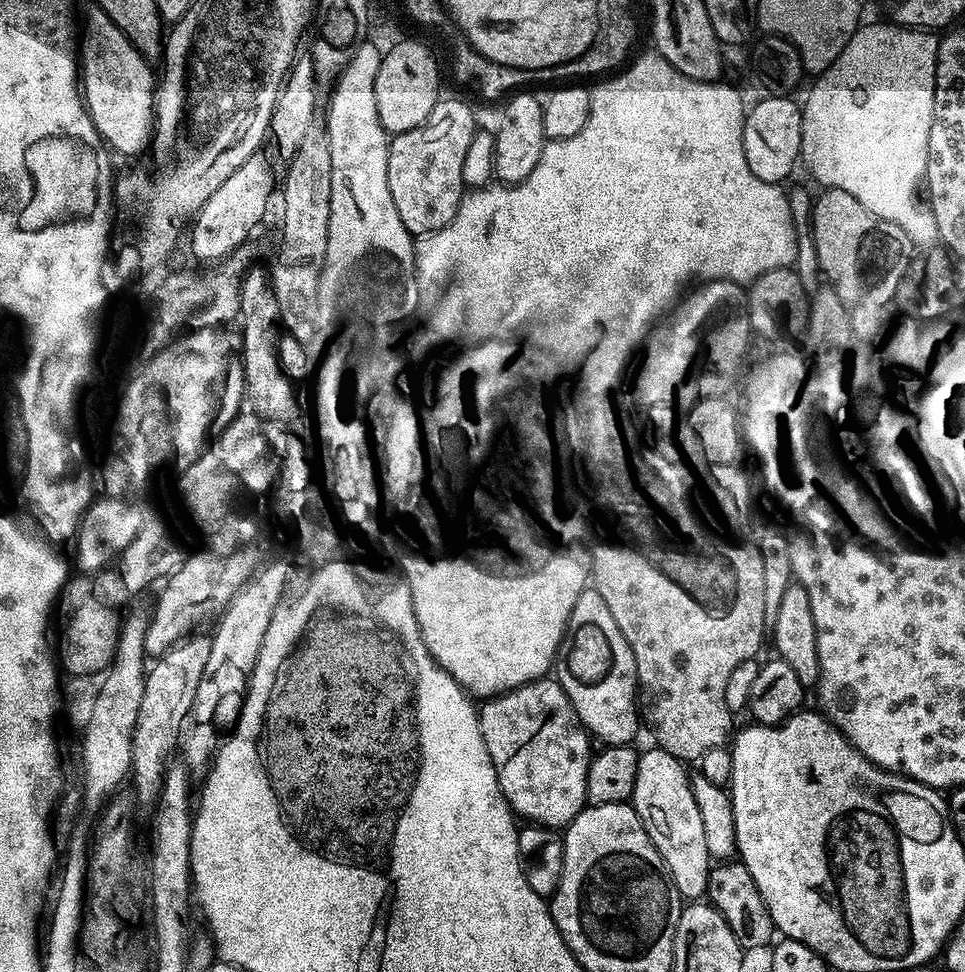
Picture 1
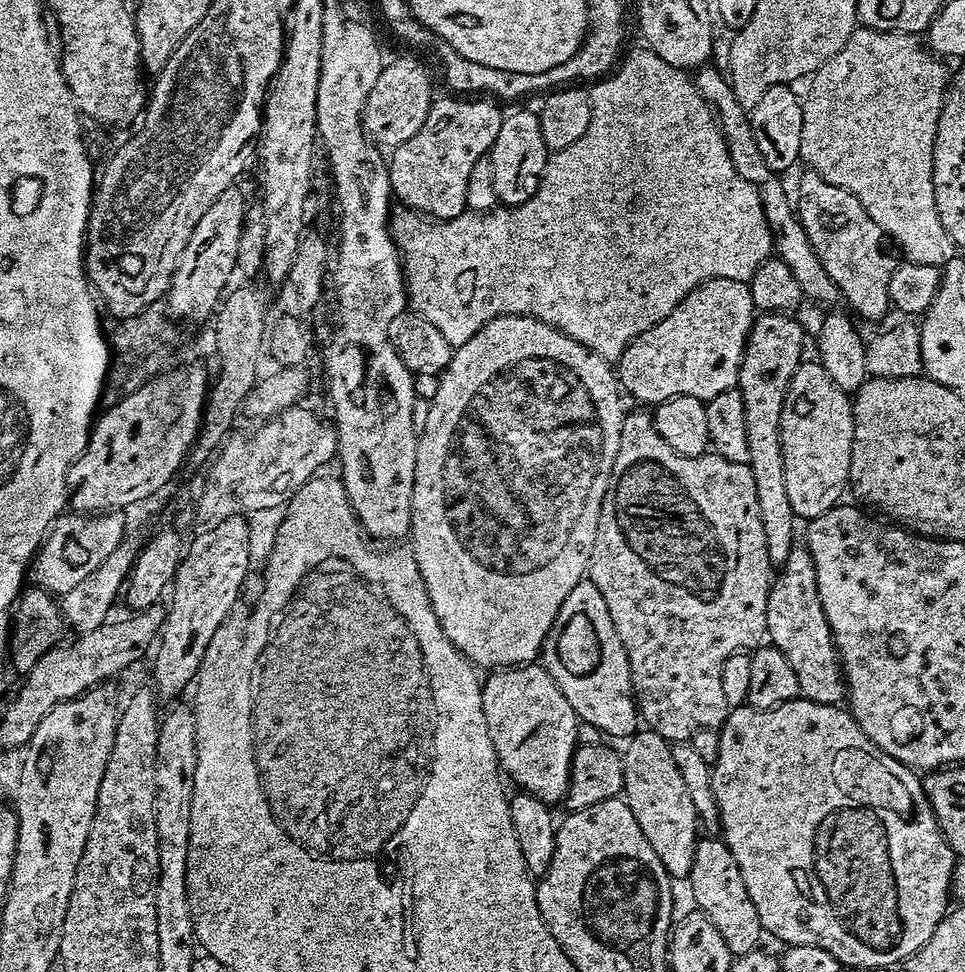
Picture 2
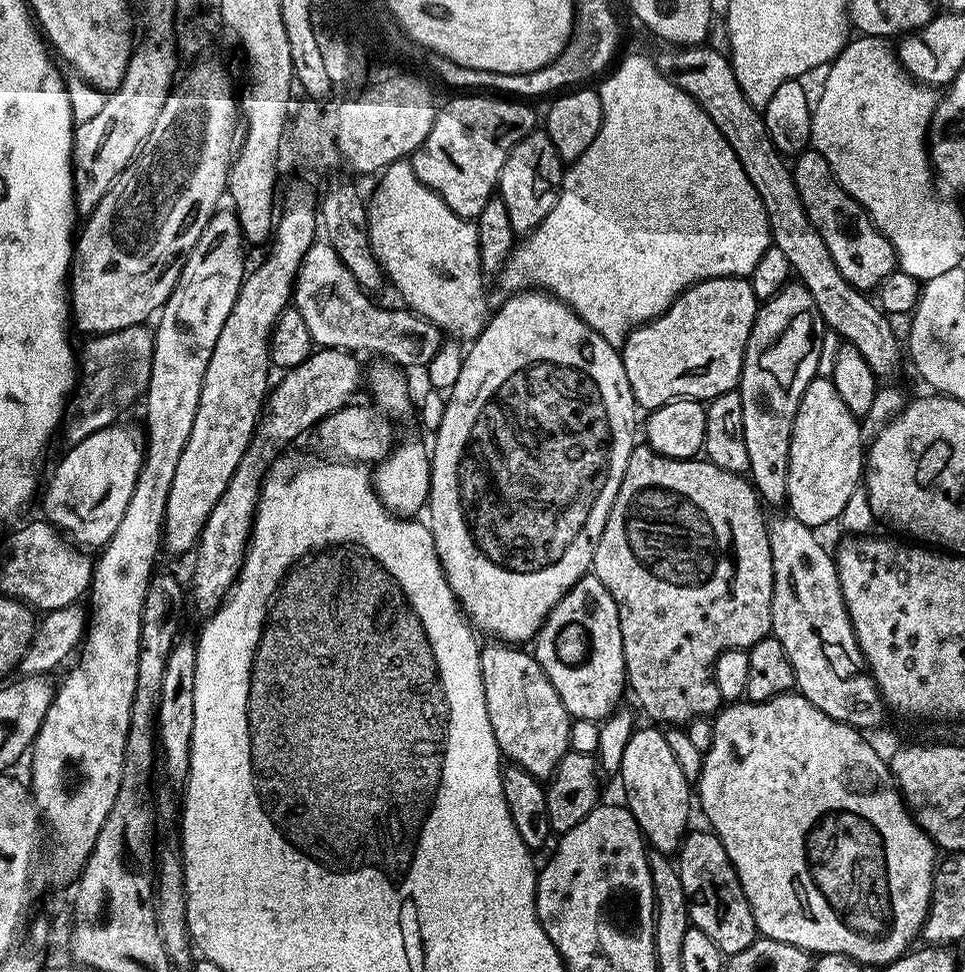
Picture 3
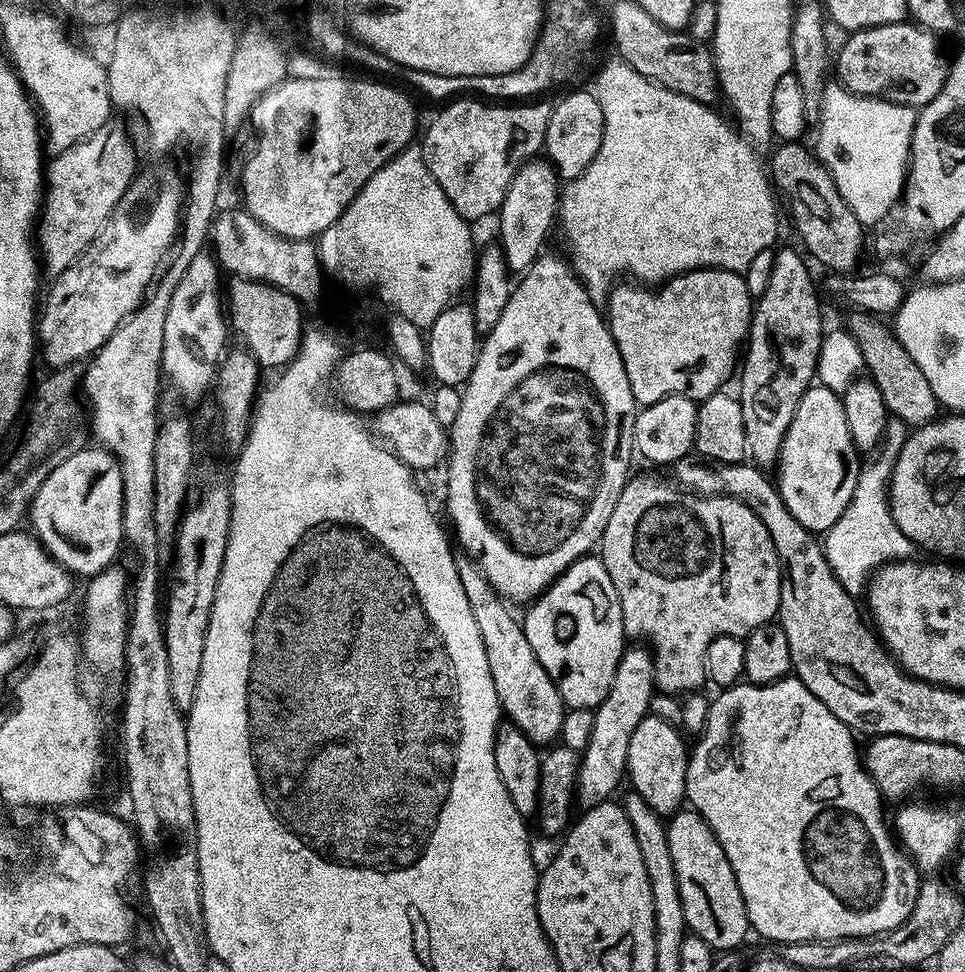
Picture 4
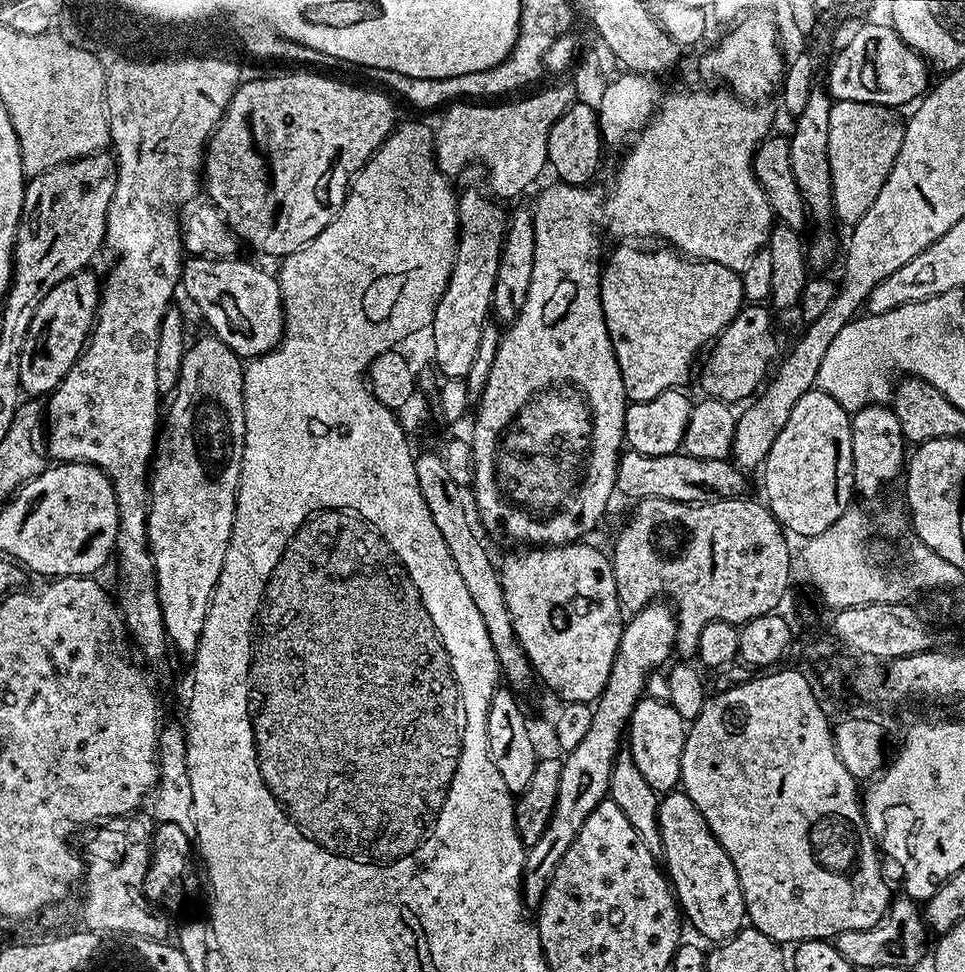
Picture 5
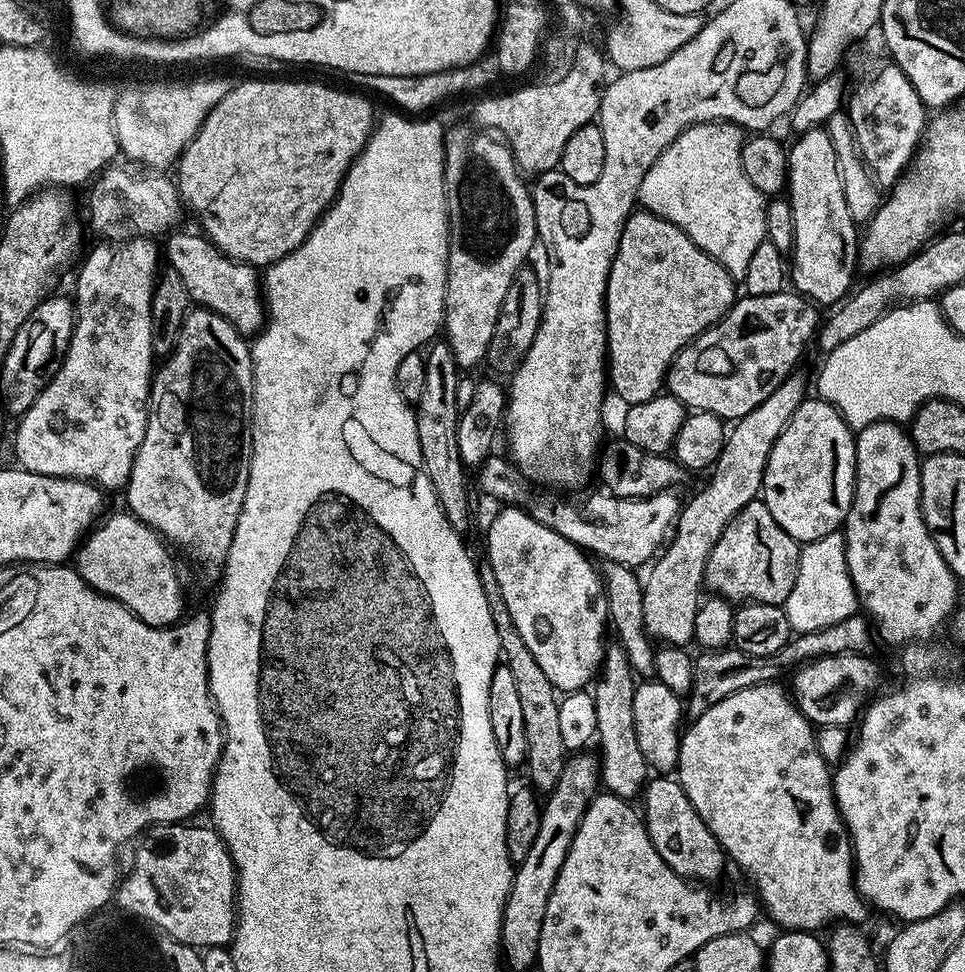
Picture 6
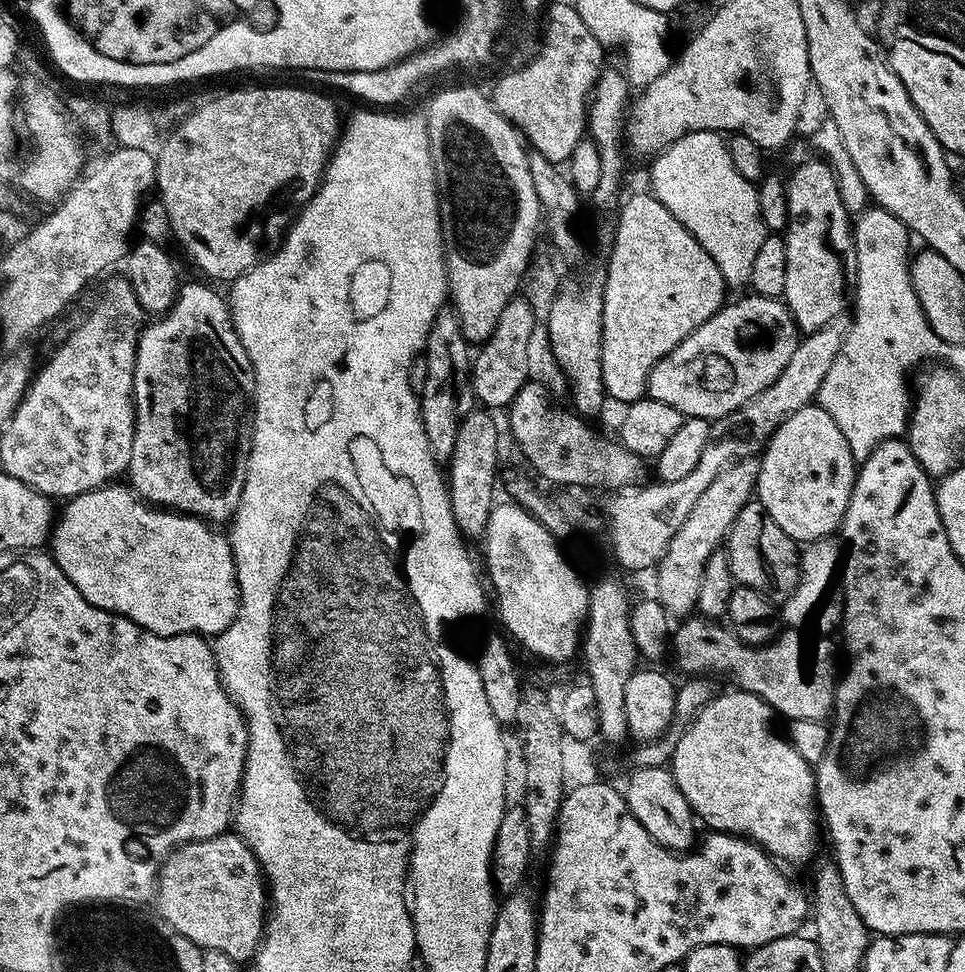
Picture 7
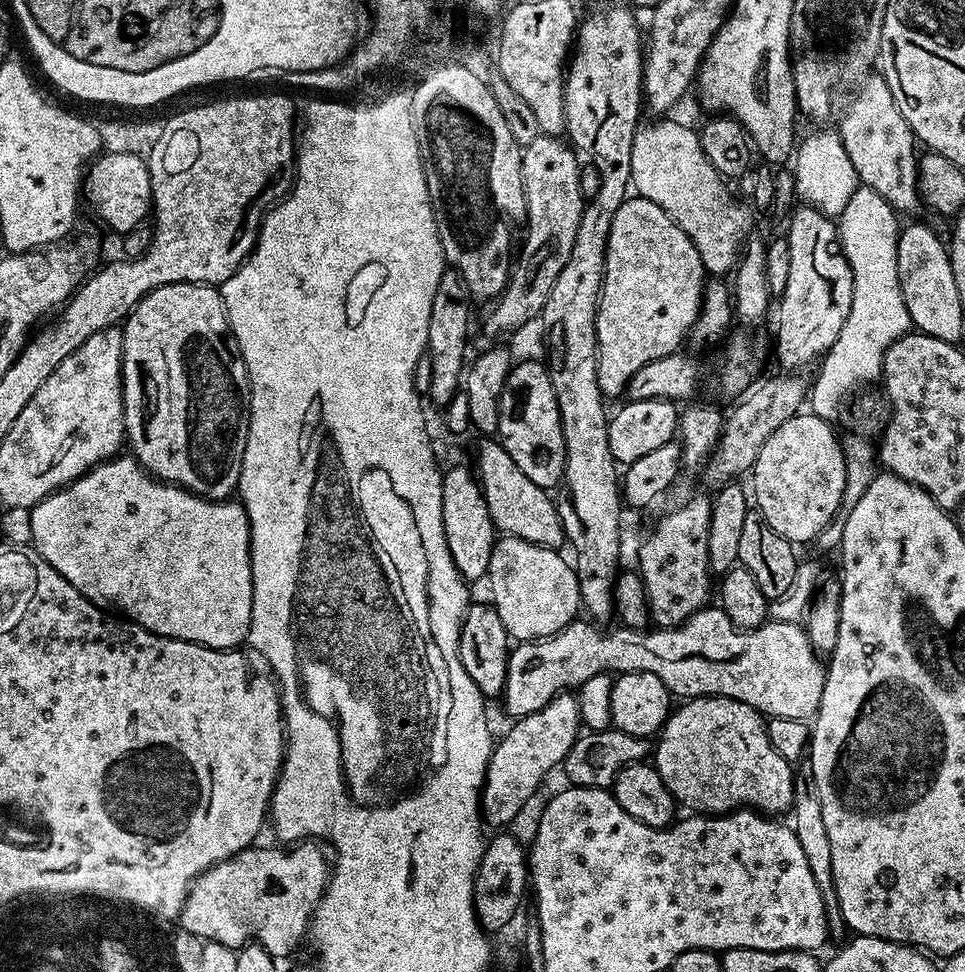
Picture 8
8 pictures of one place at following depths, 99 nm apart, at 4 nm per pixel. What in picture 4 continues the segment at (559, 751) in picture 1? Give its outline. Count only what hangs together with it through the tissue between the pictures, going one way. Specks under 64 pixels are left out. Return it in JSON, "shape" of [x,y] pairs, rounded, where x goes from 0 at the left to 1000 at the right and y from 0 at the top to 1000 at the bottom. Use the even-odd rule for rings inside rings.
{"shape":[[[477,570],[473,572],[473,585],[475,595],[479,595],[479,607],[483,607],[483,619],[487,619],[487,628],[491,631],[491,640],[495,640],[499,665],[504,665],[504,681],[508,681],[508,698],[512,698],[512,710],[521,736],[552,765],[571,766],[580,756],[587,731],[576,703],[570,693],[566,693],[562,681],[558,681],[543,651],[542,641],[531,635],[526,627],[530,624],[515,612],[496,583],[484,571]]]}

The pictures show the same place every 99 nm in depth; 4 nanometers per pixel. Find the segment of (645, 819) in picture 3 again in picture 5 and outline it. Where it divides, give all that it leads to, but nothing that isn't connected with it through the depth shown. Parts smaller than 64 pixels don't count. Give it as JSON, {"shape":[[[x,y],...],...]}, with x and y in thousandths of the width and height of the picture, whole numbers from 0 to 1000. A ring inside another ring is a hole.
{"shape":[[[664,718],[649,750],[649,772],[654,775],[669,805],[681,817],[691,817],[705,807],[707,772],[713,758],[711,743],[691,720]]]}

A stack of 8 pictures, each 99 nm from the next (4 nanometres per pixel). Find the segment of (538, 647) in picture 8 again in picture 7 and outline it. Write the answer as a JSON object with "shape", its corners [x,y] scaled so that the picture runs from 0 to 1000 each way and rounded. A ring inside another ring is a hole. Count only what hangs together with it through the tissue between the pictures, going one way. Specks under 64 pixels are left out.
{"shape":[[[724,632],[718,633],[716,636],[709,636],[704,639],[705,647],[702,645],[697,649],[694,659],[694,675],[695,678],[701,678],[703,686],[709,690],[709,693],[713,695],[733,695],[735,698],[743,698],[742,695],[751,695],[754,700],[760,700],[762,707],[768,712],[776,712],[781,714],[785,718],[790,718],[800,727],[801,734],[812,736],[813,742],[826,741],[827,739],[844,739],[845,741],[857,742],[859,738],[863,736],[864,725],[866,722],[866,705],[868,703],[868,687],[866,691],[866,667],[868,671],[868,663],[862,658],[862,656],[847,656],[841,652],[834,652],[829,648],[812,648],[805,653],[803,658],[798,659],[796,663],[791,663],[784,667],[779,667],[776,663],[770,663],[766,656],[763,655],[762,650],[755,648],[749,641],[741,638],[733,637]]]}

